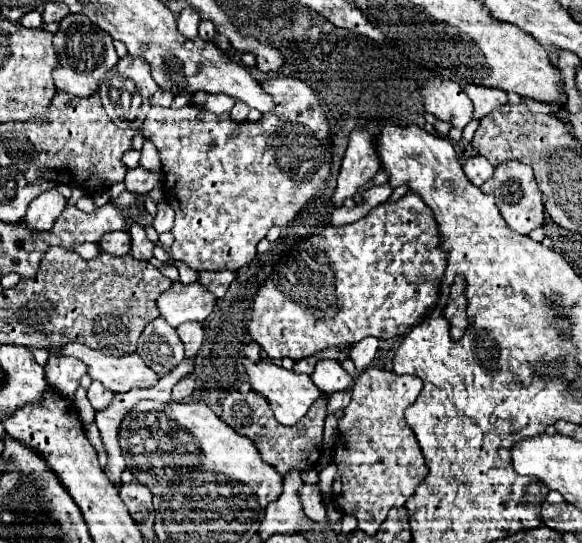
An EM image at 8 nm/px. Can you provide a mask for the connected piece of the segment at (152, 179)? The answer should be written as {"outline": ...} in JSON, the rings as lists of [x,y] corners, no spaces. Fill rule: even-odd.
{"outline":[[[141,167],[129,169],[129,175],[125,177],[125,187],[131,193],[149,193],[153,187],[161,185],[161,175],[157,173],[149,173],[149,171],[141,171]]]}

